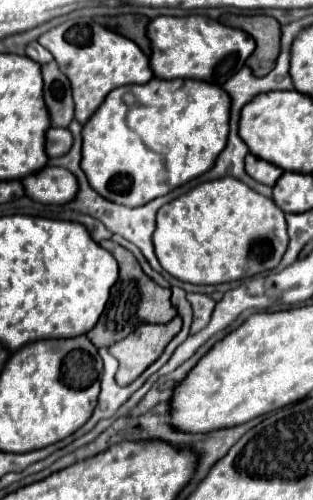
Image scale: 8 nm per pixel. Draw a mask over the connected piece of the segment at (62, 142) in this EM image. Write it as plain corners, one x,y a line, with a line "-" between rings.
49,129
47,131
47,141
45,141
45,151
49,157
61,157
71,149
73,137
69,129

